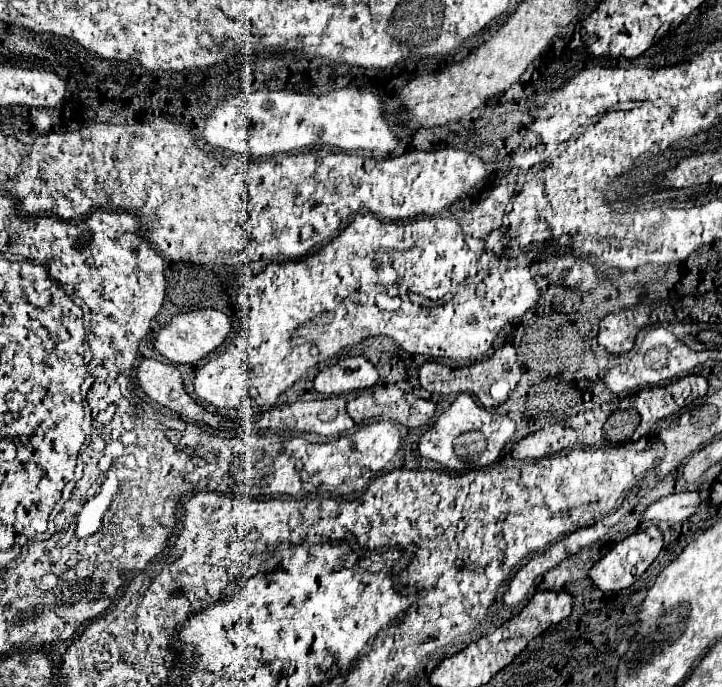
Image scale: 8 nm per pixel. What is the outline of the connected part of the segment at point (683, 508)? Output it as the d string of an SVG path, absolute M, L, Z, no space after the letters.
M677 492L669 494L644 510L643 521L657 520L657 522L683 522L689 520L701 506L701 494L695 492Z

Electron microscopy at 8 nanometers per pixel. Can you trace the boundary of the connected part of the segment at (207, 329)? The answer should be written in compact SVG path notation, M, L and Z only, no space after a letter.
M195 310L195 312L185 312L175 316L157 336L155 340L155 348L161 356L165 356L167 360L175 362L175 364L193 364L197 360L201 360L203 356L207 356L209 352L217 350L225 338L231 332L231 318L221 312L221 310Z

